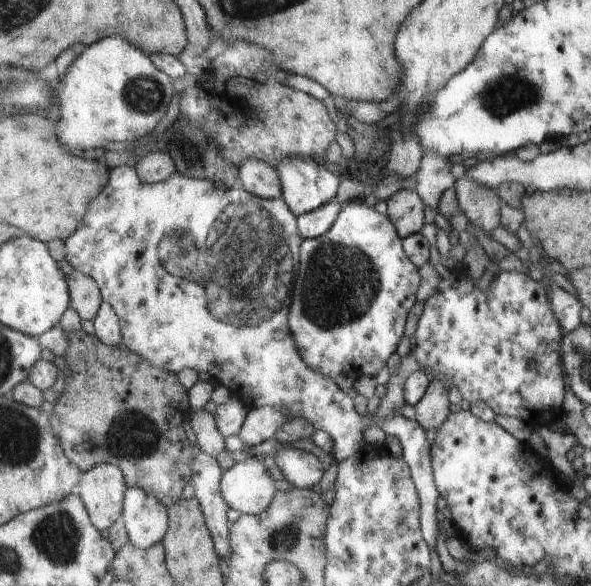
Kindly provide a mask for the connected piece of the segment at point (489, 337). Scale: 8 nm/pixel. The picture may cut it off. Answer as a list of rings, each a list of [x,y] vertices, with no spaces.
[[[458,264],[450,277],[441,278],[438,289],[424,302],[423,312],[419,317],[415,331],[415,347],[409,357],[401,359],[401,365],[395,376],[385,385],[387,391],[381,398],[376,415],[385,421],[400,413],[405,405],[403,385],[405,379],[415,371],[425,370],[429,378],[445,385],[445,389],[457,391],[461,399],[470,404],[483,401],[495,415],[505,415],[521,419],[532,428],[550,427],[563,421],[563,397],[565,383],[559,359],[561,327],[549,309],[543,285],[533,281],[533,273],[505,272],[494,265],[489,269],[487,278],[481,280],[467,278],[467,266]]]

